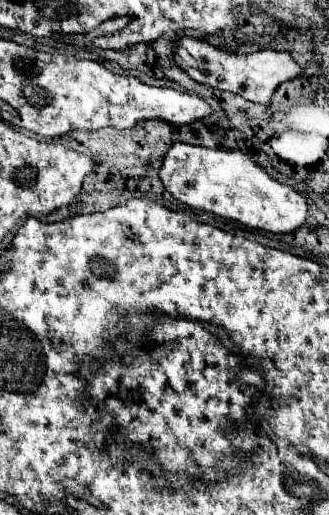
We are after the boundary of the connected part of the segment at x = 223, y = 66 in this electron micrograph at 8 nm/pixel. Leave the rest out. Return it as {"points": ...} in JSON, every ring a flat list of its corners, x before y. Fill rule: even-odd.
{"points":[[186,37,186,49,194,57,194,65,184,63,180,57,176,57,176,65,186,71,194,81,220,89,220,91,230,91,236,95,242,95,248,101,254,103,270,103,272,93,276,87,288,79,294,79,300,75,298,63,290,57,286,51,256,51,250,55,240,55,240,53,230,53,224,49,218,49,202,39,190,39]]}

